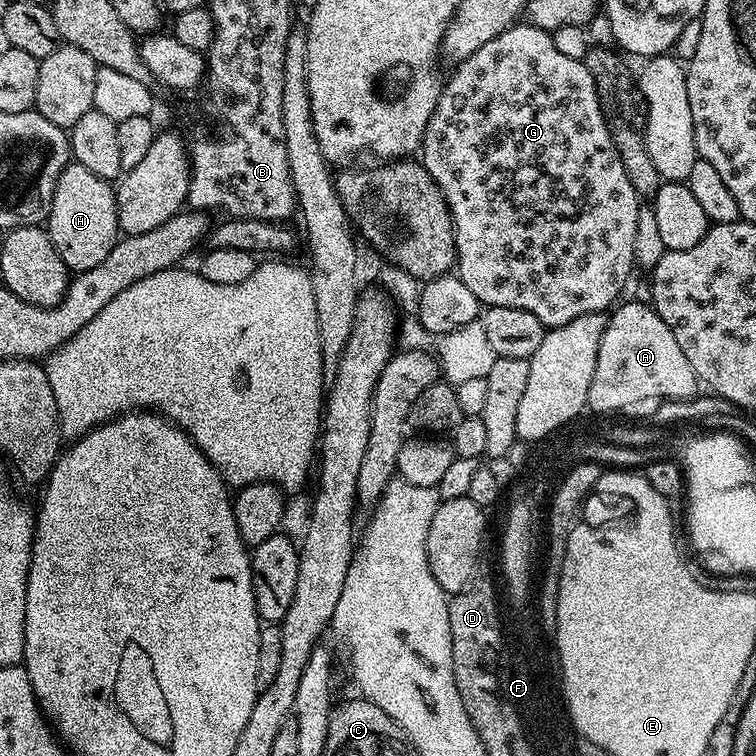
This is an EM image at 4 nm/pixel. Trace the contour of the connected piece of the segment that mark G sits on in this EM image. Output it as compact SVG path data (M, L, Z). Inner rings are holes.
M517 22L498 34L498 38L490 38L486 46L474 50L470 58L459 61L455 68L456 73L449 80L447 77L440 91L438 106L434 108L434 114L430 116L424 131L422 163L442 190L452 215L452 224L456 228L456 263L460 280L470 286L474 298L478 298L481 305L514 306L518 310L530 310L534 318L543 322L545 329L566 326L566 322L574 322L574 318L582 318L582 314L611 309L621 299L620 291L628 275L634 272L634 230L638 230L642 200L630 184L622 160L611 141L594 78L583 59L575 60L562 54L552 41L549 29Z

